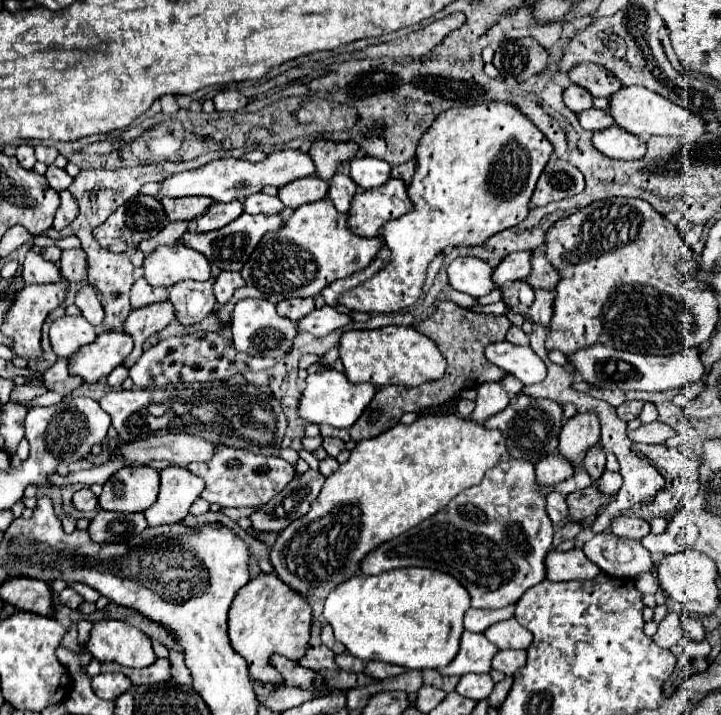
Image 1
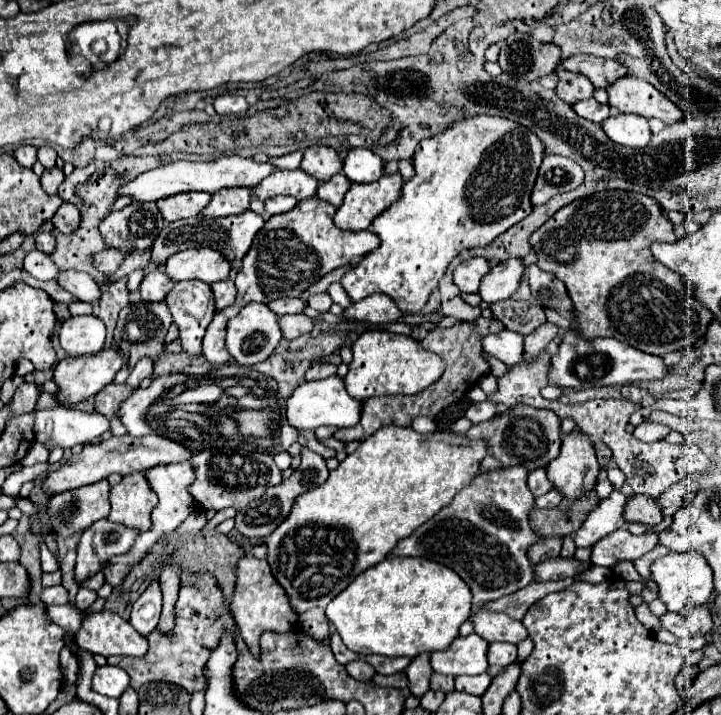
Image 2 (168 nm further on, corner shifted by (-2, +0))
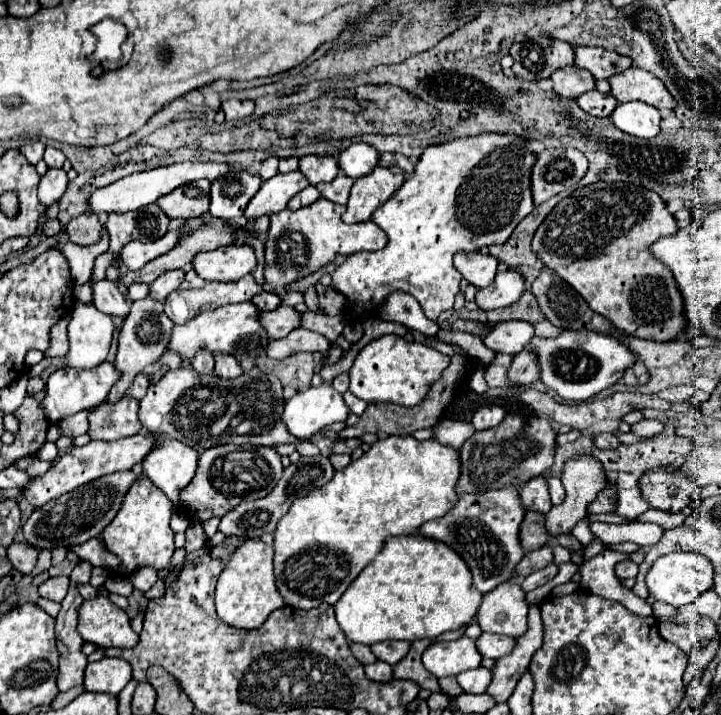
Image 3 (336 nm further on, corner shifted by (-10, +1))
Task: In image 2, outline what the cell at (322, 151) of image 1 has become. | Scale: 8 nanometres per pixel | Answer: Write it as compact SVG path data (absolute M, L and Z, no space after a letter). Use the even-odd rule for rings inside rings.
M313 145L313 147L305 149L301 169L323 183L343 171L343 159L339 157L339 153L333 147Z

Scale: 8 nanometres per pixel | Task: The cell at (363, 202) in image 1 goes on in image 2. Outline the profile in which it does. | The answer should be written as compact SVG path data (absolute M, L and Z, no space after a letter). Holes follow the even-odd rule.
M399 173L383 175L369 185L353 183L335 213L335 225L345 231L367 231L377 215L399 201L401 187L403 179Z

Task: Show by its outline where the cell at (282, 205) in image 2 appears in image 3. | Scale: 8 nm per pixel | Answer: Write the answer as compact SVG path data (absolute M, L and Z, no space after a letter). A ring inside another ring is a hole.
M307 186L305 190L301 190L297 196L293 196L291 198L291 202L289 202L289 206L287 208L291 208L291 210L297 210L297 208L303 208L303 206L307 206L307 204L313 204L315 200L319 200L321 198L321 194L319 194L319 190L315 188L315 186Z

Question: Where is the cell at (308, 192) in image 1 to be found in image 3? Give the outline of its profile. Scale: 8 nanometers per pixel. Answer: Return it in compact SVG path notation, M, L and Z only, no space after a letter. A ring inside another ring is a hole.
M299 170L289 172L289 174L277 174L269 178L267 182L263 182L255 198L247 204L245 218L253 222L265 214L269 216L269 214L285 210L287 202L307 186L309 182L307 178L303 178L303 174L299 174Z

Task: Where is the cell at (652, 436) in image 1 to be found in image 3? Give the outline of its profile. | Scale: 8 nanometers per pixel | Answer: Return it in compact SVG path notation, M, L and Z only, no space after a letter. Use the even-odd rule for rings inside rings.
M641 420L641 422L637 422L637 424L631 426L631 432L635 436L639 436L639 438L651 438L655 434L661 434L663 428L665 426L659 420Z

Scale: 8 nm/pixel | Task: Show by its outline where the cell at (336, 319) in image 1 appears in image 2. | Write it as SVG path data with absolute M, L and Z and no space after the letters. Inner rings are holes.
M283 315L283 317L279 317L279 321L281 321L281 327L283 327L283 337L289 339L289 341L313 331L313 319L307 317L307 315L295 315L295 317Z

